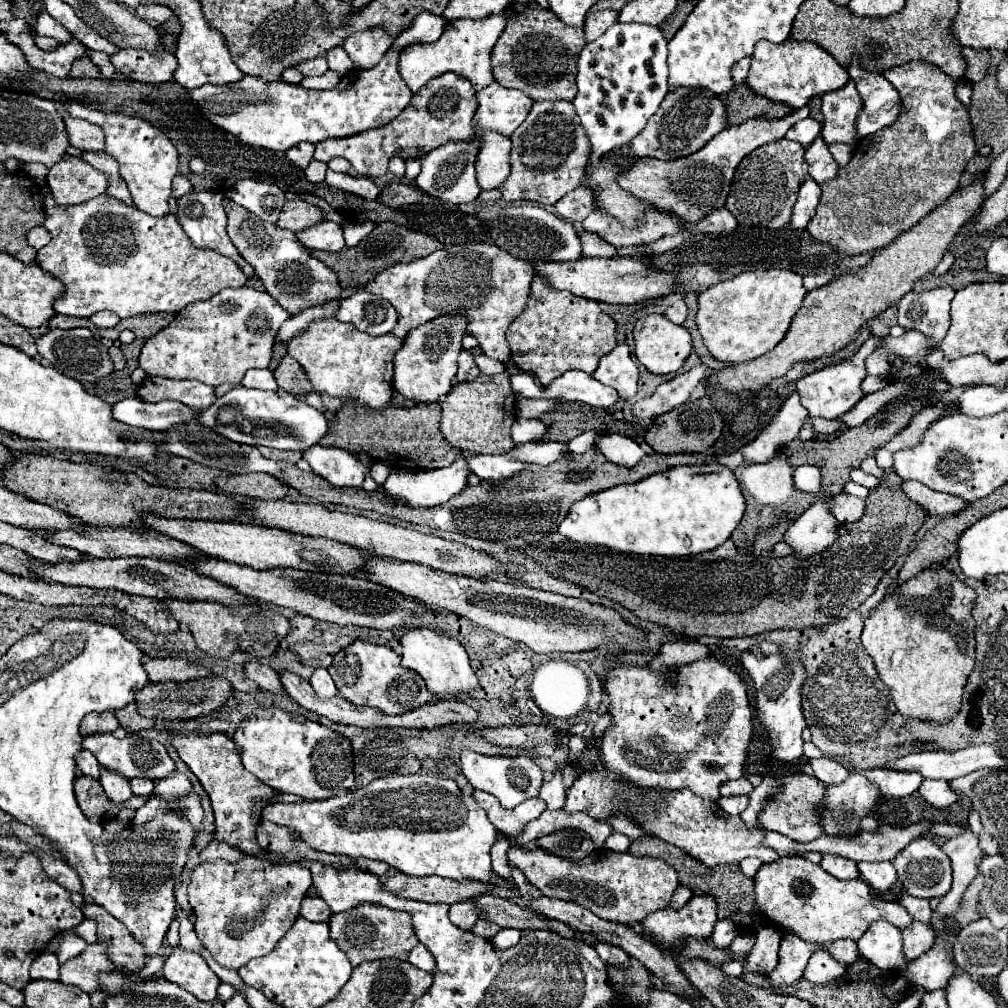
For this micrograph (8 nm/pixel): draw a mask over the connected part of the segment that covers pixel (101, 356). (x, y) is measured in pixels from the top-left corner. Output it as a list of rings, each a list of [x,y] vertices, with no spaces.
[[[88,328],[82,330],[52,330],[48,334],[42,334],[36,344],[38,344],[38,352],[52,362],[52,366],[60,372],[64,372],[66,376],[78,380],[78,382],[90,382],[96,384],[100,380],[110,378],[110,374],[114,372],[112,360],[108,356],[108,348],[98,340],[92,340],[94,334]]]

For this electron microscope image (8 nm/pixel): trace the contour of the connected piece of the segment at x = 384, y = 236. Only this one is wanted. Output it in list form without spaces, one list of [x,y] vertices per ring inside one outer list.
[[[382,222],[368,234],[368,238],[364,238],[354,248],[344,246],[340,252],[320,252],[318,250],[318,252],[312,252],[312,256],[318,258],[320,262],[324,262],[330,270],[334,270],[338,274],[340,286],[344,290],[358,290],[358,288],[364,288],[366,282],[370,278],[374,278],[380,270],[384,270],[392,264],[398,264],[398,262],[410,262],[410,260],[424,258],[440,248],[448,248],[448,246],[430,234],[410,230],[410,228],[404,228],[394,222]]]

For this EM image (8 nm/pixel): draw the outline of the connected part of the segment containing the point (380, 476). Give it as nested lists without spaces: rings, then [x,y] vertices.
[[[378,462],[378,466],[372,466],[372,478],[378,482],[378,486],[384,484],[384,480],[386,480],[388,474],[390,474],[388,462]]]

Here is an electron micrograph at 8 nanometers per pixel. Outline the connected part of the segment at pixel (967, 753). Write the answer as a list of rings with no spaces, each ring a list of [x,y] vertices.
[[[990,744],[968,746],[962,750],[932,750],[908,754],[900,760],[890,762],[894,770],[916,770],[924,778],[944,778],[954,780],[958,776],[970,774],[972,770],[980,770],[984,766],[1004,766],[1004,758]]]

